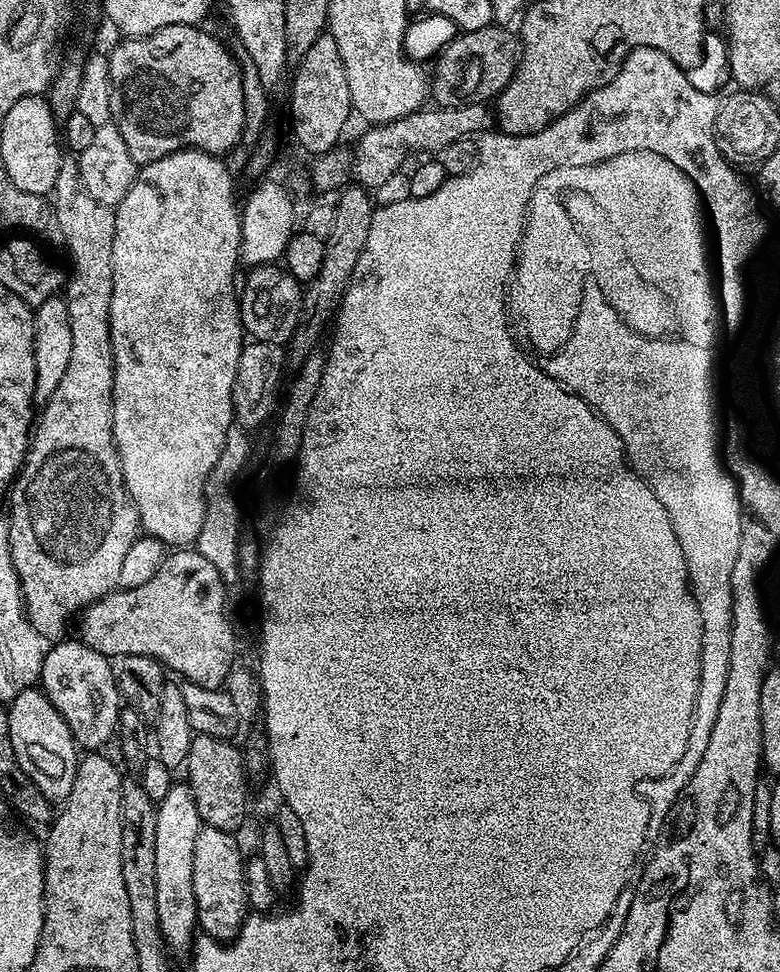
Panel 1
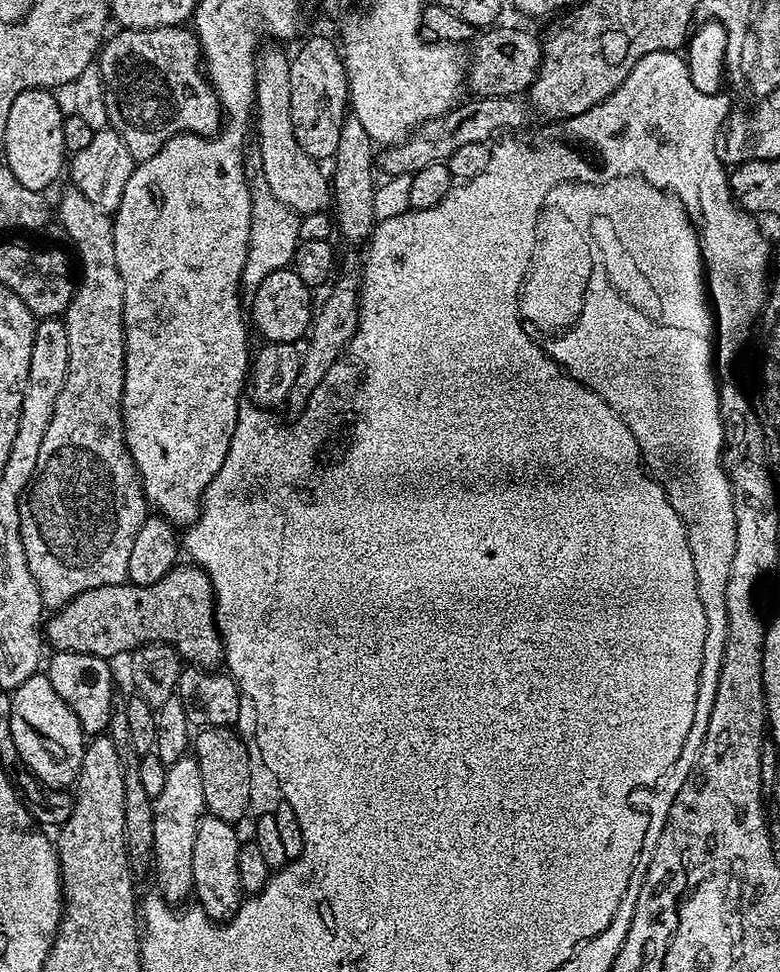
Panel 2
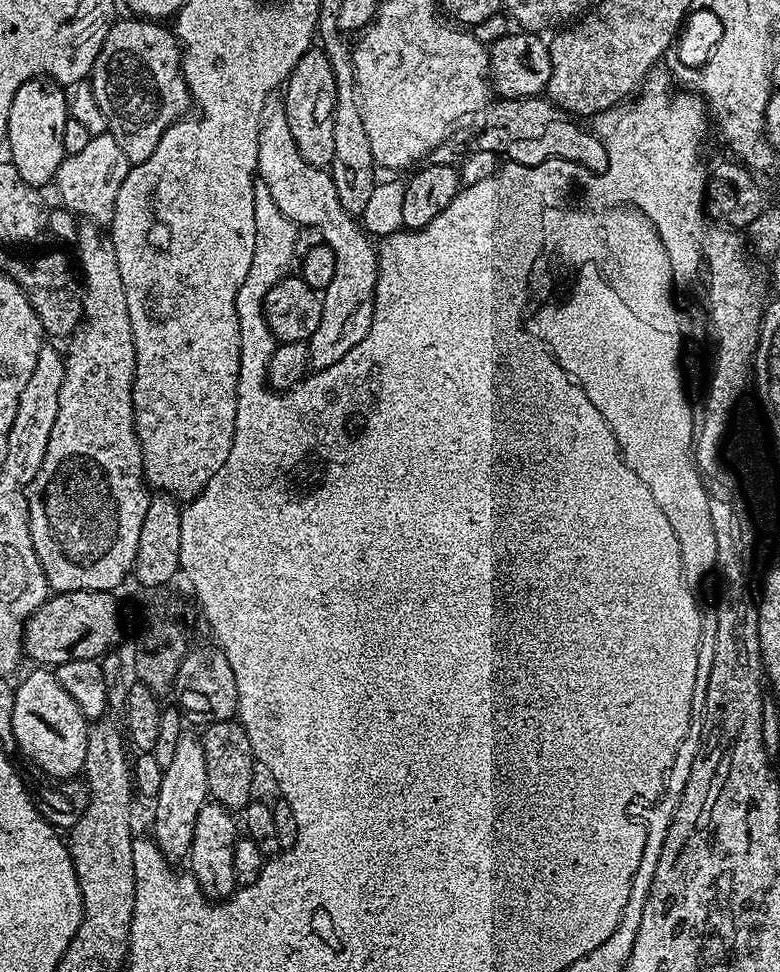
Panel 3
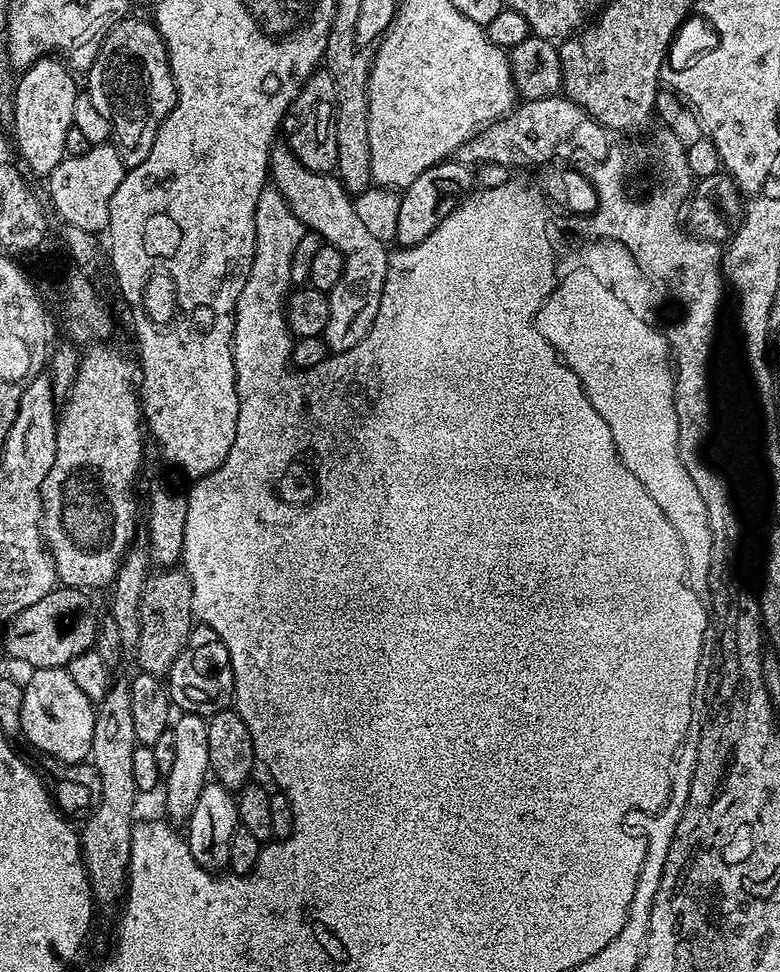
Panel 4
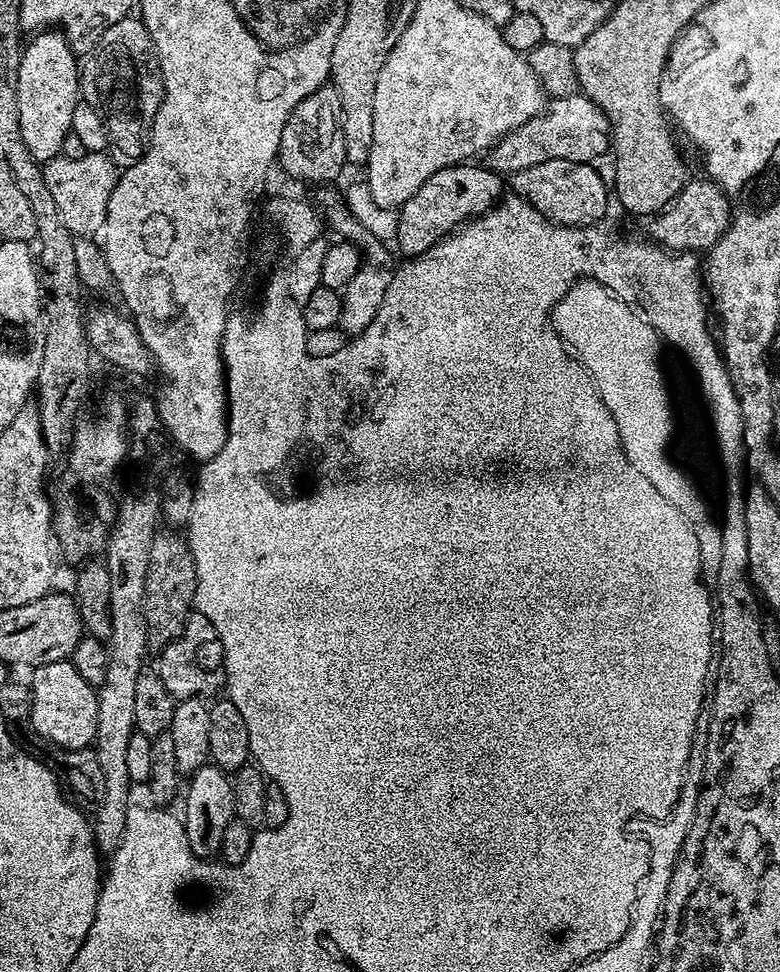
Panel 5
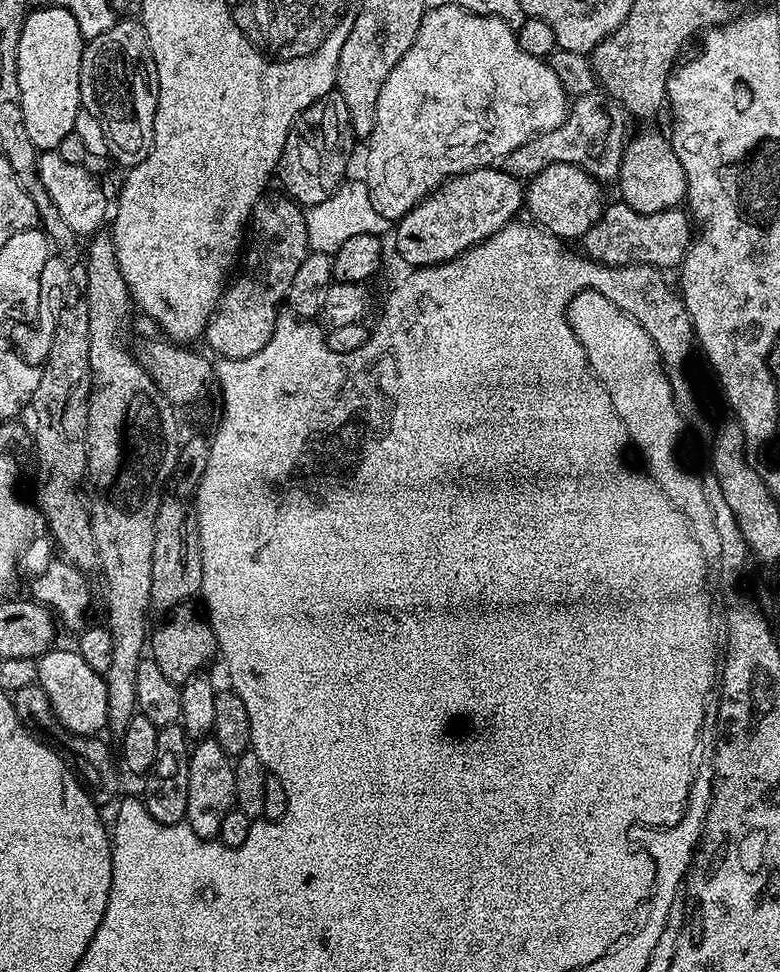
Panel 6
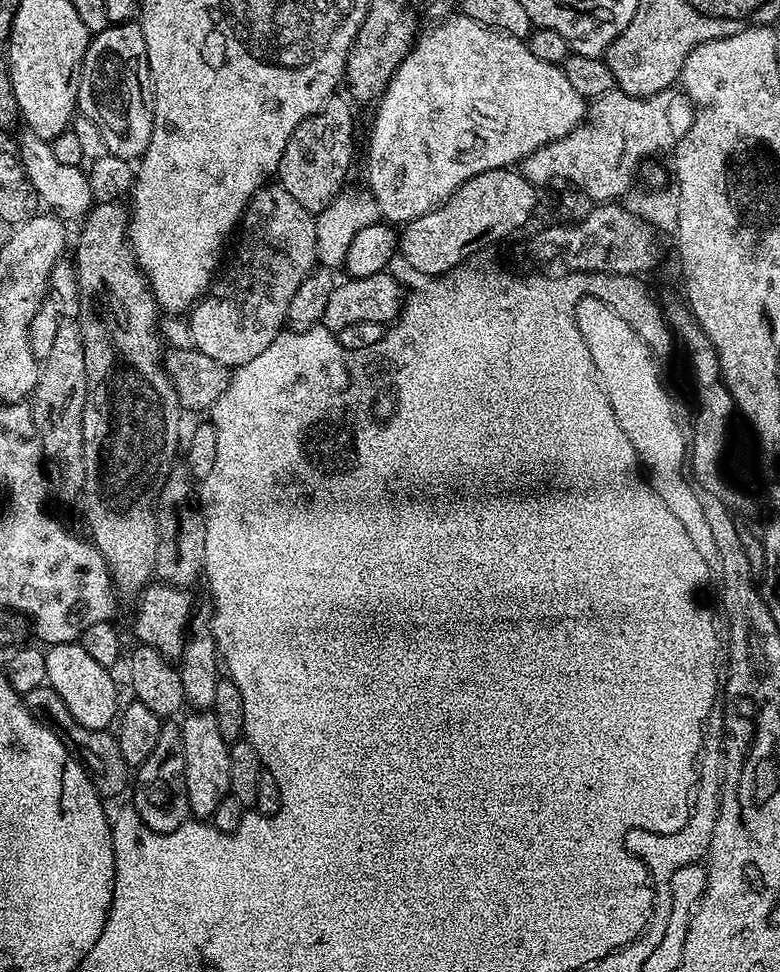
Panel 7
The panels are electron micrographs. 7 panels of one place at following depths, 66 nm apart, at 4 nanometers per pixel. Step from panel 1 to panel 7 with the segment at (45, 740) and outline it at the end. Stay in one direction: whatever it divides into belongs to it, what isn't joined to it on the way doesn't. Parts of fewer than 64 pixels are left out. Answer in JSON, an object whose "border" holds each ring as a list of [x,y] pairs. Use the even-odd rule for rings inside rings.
{"border":[[[79,642],[54,644],[44,652],[46,658],[46,683],[66,702],[66,710],[74,714],[82,726],[90,730],[108,730],[118,716],[116,704],[116,680],[113,673],[102,662],[94,662]]]}

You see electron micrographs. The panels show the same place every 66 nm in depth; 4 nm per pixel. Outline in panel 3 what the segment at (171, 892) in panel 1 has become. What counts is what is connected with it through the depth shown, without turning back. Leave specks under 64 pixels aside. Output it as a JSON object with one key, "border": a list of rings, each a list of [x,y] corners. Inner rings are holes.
{"border":[[[181,731],[178,738],[178,747],[174,749],[174,758],[170,762],[170,766],[164,768],[162,774],[162,790],[158,790],[158,794],[154,798],[156,804],[156,813],[152,816],[152,832],[156,844],[164,851],[165,856],[173,862],[183,861],[188,855],[192,839],[194,838],[194,822],[198,822],[198,810],[202,810],[202,806],[209,799],[208,783],[206,782],[206,750],[202,750],[202,742],[197,733]]]}

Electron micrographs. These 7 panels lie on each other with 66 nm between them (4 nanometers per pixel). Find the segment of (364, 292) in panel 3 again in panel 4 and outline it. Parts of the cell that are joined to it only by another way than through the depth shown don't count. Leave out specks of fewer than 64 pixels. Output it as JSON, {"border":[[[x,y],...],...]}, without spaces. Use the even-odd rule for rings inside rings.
{"border":[[[287,146],[273,147],[268,157],[268,171],[271,183],[282,194],[292,213],[304,223],[305,229],[318,233],[323,243],[334,246],[344,255],[342,278],[338,278],[338,286],[326,294],[328,317],[322,339],[329,353],[350,350],[366,338],[374,318],[378,318],[378,306],[386,286],[389,245],[376,238],[362,222],[355,199],[335,175],[302,166]]]}

